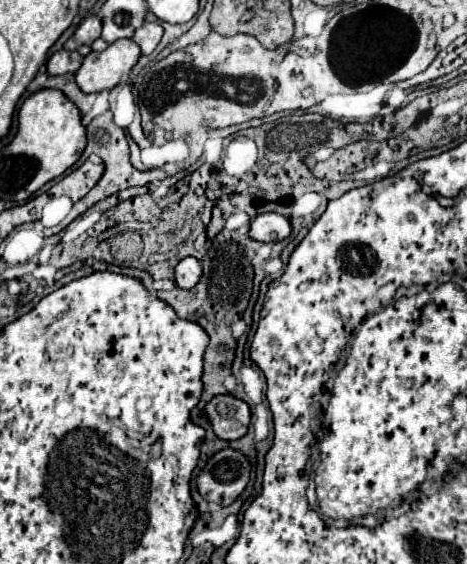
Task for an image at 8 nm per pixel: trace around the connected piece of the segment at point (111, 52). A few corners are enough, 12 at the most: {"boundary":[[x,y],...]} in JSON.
{"boundary":[[116,40],[90,52],[76,72],[84,94],[112,90],[130,74],[140,48]]}

